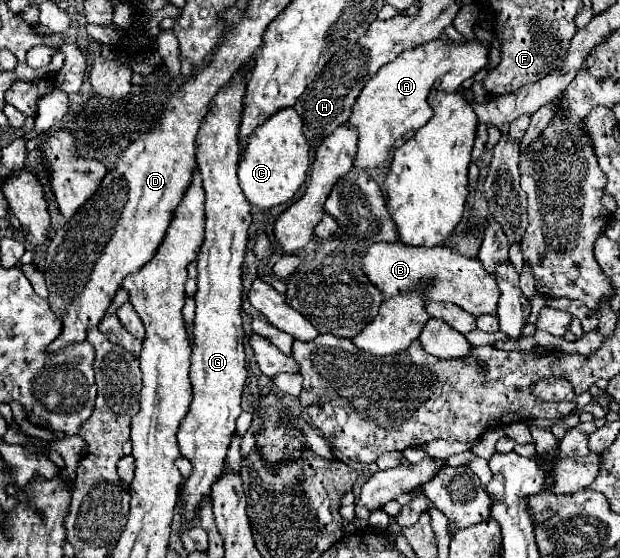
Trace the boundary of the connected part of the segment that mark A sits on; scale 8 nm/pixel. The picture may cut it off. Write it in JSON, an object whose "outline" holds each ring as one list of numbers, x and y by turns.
{"outline":[[441,35,435,41,429,41,425,47,417,47,401,53,395,61,383,65,377,75,373,75,359,99,351,107,351,117,347,127,357,129,359,133,359,151,355,157,355,169,375,169,389,159,393,143,407,135,409,131,419,129,431,117,431,107,427,105,427,95,437,83,445,91,457,91,461,83,473,77,479,69,487,65,487,43,467,41,457,43]]}

